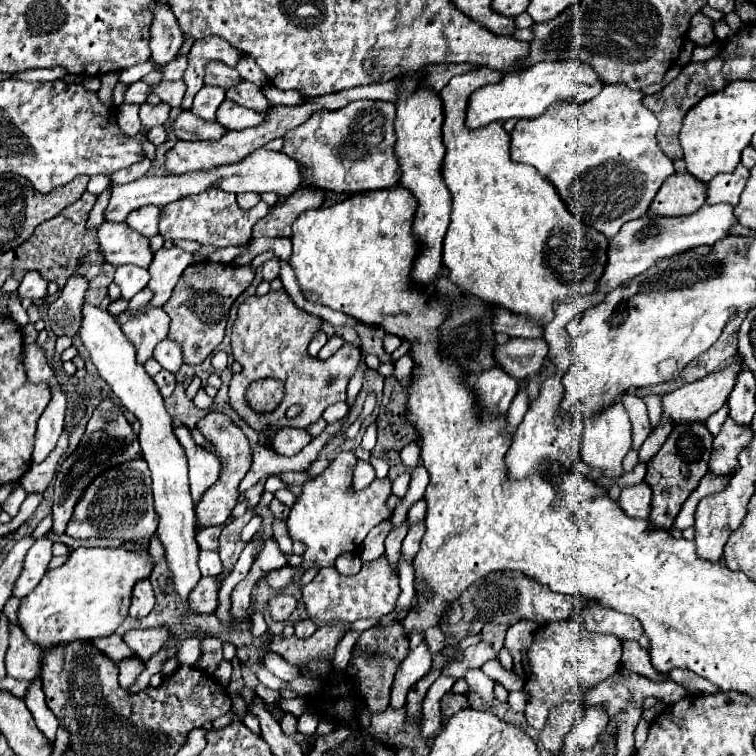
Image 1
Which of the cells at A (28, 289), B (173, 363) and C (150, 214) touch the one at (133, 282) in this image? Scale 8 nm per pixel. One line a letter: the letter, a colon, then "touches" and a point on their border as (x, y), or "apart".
A: apart
B: apart
C: apart

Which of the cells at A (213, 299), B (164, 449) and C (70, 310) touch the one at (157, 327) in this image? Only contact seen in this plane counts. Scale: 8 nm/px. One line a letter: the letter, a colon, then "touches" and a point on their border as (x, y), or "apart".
A: touches (168, 318)
B: touches (129, 341)
C: apart

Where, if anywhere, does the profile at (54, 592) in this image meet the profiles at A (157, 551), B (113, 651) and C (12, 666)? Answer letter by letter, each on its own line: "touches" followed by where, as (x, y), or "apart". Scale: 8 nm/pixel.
A: touches (151, 556)
B: touches (103, 636)
C: touches (30, 639)

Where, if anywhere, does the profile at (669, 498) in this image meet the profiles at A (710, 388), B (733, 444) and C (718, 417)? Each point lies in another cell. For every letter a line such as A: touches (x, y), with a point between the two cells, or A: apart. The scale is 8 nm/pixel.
A: touches (671, 431)
B: touches (710, 453)
C: touches (709, 430)

